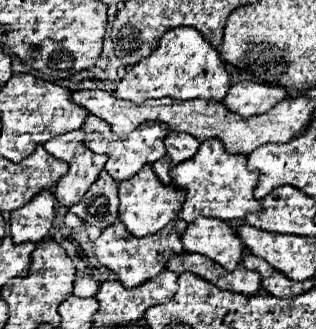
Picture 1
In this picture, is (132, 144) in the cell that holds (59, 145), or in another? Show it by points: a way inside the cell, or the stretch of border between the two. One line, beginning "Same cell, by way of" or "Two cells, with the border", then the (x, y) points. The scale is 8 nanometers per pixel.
Two cells, with the border (105, 169), (107, 155), (92, 152), (92, 150), (90, 150), (90, 147), (85, 143), (85, 137), (92, 132), (101, 132), (105, 136), (110, 136)

